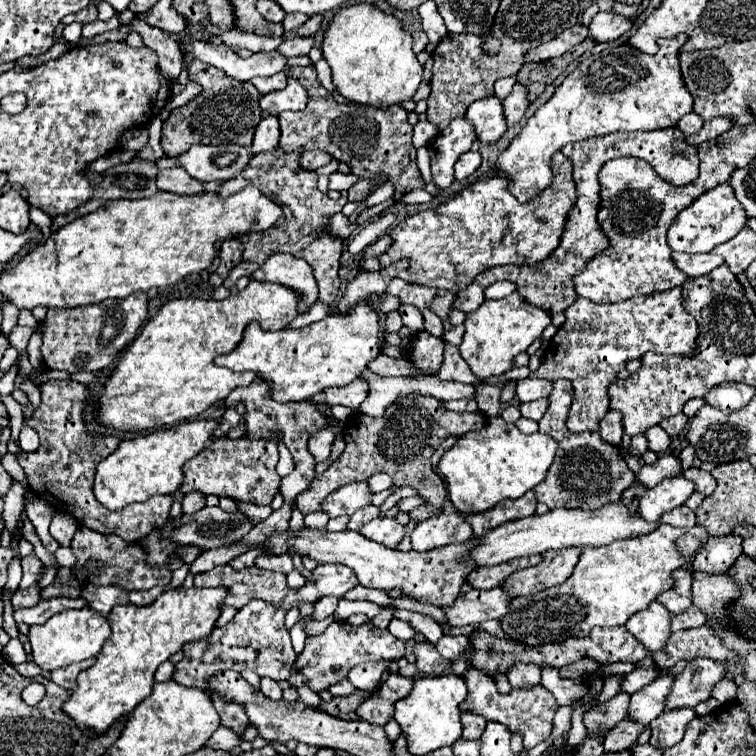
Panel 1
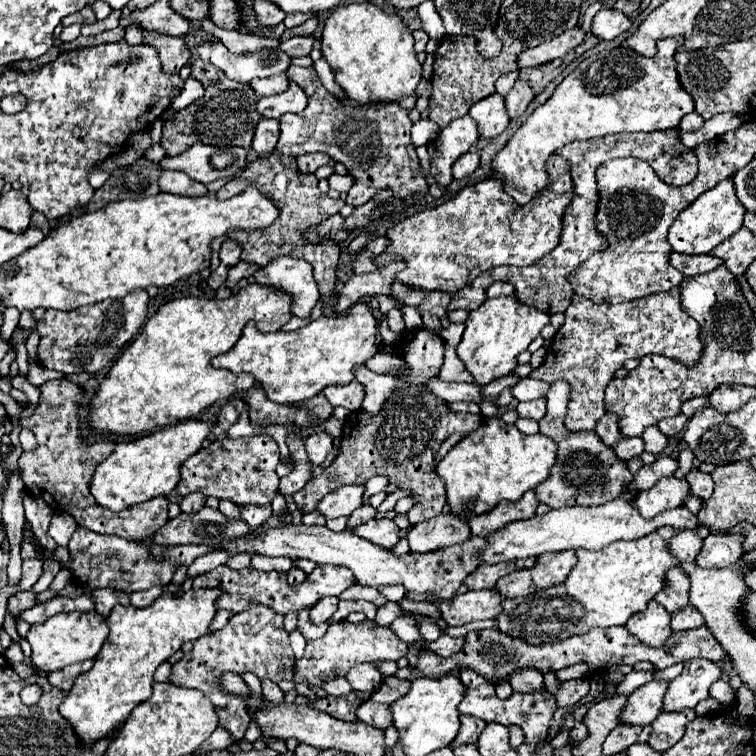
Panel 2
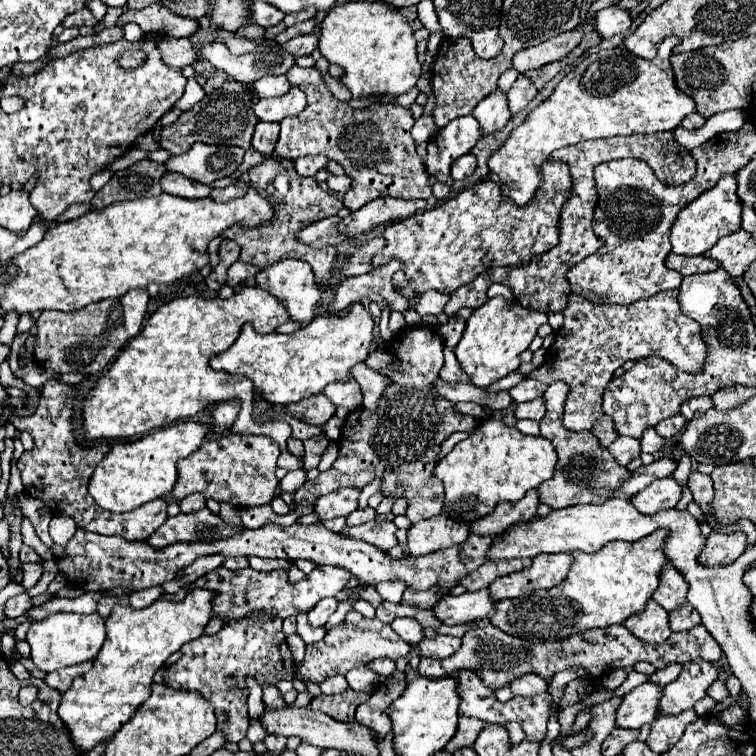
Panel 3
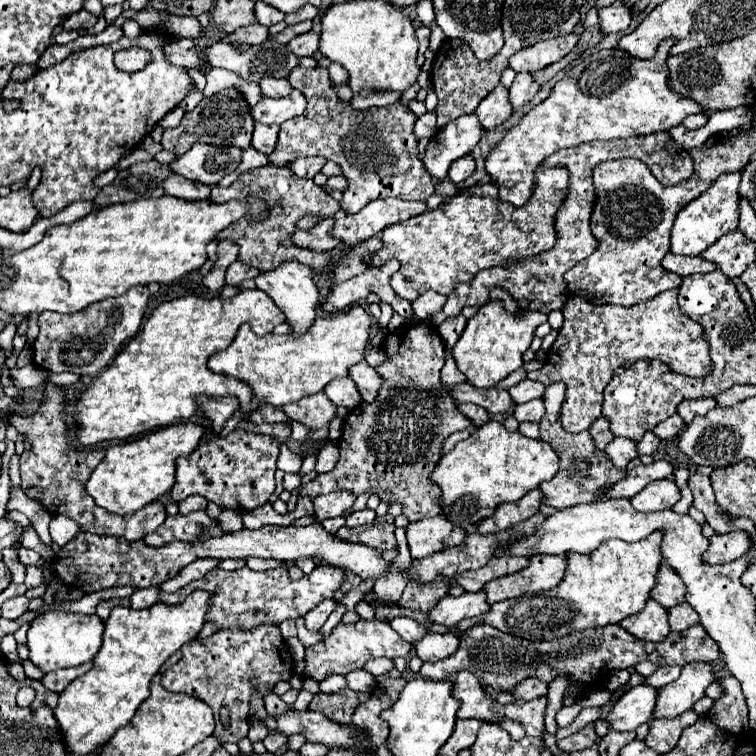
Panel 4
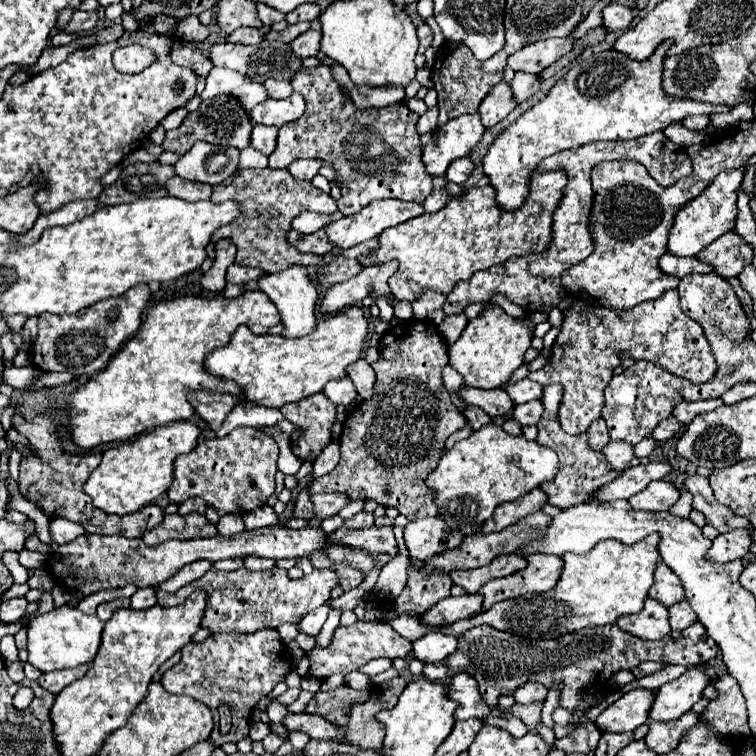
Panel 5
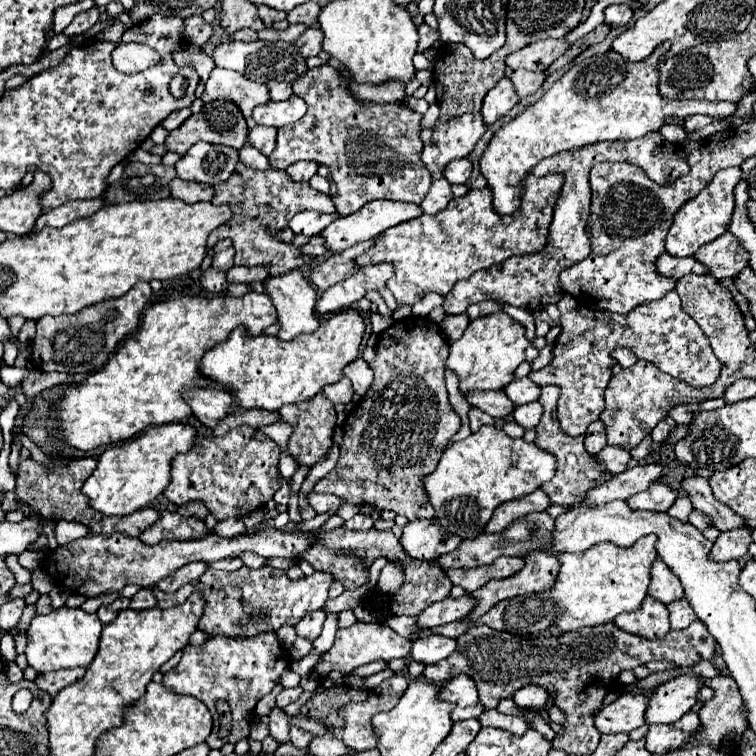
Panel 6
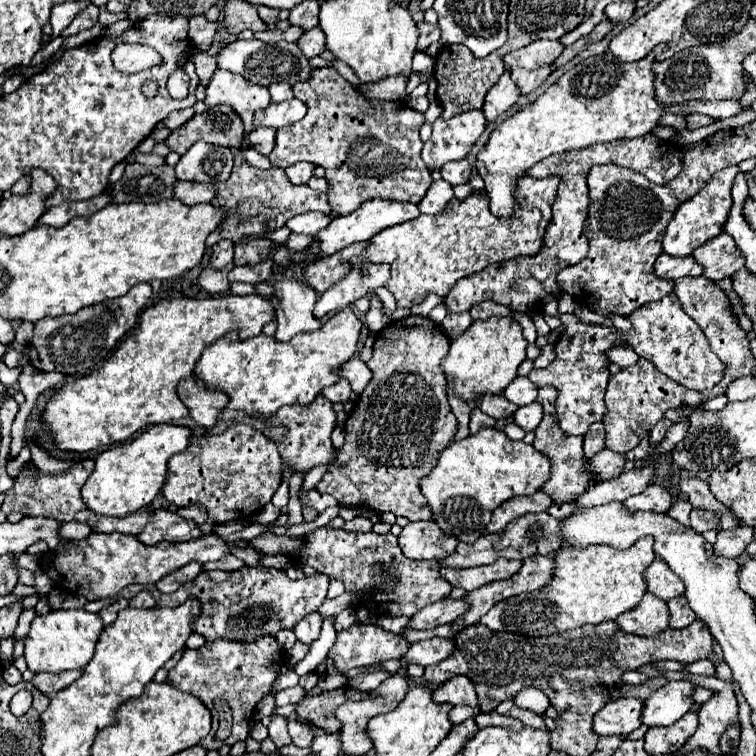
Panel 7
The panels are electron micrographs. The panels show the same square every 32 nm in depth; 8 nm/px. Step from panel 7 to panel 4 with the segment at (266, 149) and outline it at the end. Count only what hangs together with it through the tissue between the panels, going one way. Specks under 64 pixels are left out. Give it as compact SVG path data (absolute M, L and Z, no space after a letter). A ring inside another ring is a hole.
M256 124L254 126L254 134L252 134L252 146L270 156L274 146L276 146L276 138L278 138L278 126L266 126L266 124Z

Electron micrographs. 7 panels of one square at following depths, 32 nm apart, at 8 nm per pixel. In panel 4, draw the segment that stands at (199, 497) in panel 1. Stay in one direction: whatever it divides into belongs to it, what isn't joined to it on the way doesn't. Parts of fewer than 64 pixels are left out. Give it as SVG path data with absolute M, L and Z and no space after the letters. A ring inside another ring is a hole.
M188 496L184 502L178 504L178 508L180 508L180 514L188 514L194 510L206 510L206 502L202 496Z

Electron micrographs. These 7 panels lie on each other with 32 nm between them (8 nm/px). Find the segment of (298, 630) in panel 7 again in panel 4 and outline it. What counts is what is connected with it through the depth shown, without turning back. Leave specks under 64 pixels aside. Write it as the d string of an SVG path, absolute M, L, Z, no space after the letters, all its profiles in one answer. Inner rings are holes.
M324 600L322 604L318 604L312 612L308 612L304 616L304 626L308 630L312 630L312 632L318 632L334 608L336 608L336 602L334 600Z

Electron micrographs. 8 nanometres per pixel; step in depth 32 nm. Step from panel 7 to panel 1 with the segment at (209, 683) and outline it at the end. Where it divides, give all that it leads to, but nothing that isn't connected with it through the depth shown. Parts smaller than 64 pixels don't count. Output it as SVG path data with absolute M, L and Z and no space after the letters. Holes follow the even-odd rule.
M252 600L226 626L214 628L212 636L208 636L208 640L196 640L196 644L184 644L184 648L182 648L184 658L174 666L172 680L182 686L206 690L210 694L210 698L214 700L214 706L222 718L222 726L232 728L232 732L242 736L246 726L250 724L244 708L236 702L228 702L228 700L220 698L220 694L216 690L212 690L212 686L208 682L214 674L224 672L224 670L236 670L236 672L252 670L260 678L268 676L276 682L288 680L292 664L296 662L296 654L290 644L290 634L284 626L284 616L286 616L284 610L278 610L272 604L262 602L262 600Z

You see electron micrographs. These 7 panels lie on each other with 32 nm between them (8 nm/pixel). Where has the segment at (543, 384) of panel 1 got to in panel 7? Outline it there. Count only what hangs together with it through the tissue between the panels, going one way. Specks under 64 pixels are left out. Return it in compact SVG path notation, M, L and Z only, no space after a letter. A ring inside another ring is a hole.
M516 376L510 386L504 390L504 396L516 406L528 406L536 400L538 388L528 380L528 376Z

